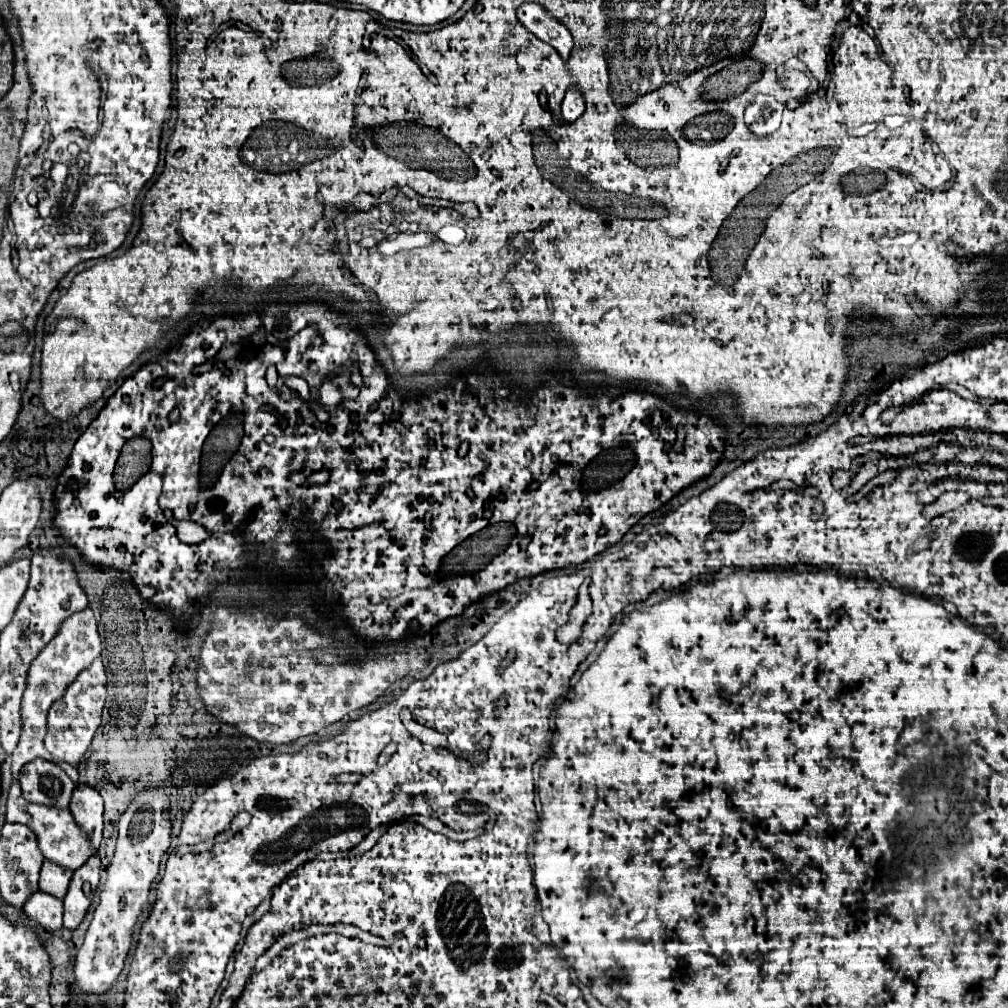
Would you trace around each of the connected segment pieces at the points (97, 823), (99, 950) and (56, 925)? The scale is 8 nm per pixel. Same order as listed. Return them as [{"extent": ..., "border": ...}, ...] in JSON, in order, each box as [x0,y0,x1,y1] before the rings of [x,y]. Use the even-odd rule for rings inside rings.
[{"extent":[70,784,102,850],"border":[[[78,784],[72,794],[70,812],[76,824],[86,832],[94,850],[98,850],[100,840],[102,840],[102,798],[100,794],[88,784]]]},{"extent":[74,792,170,996],"border":[[[142,792],[130,802],[128,810],[120,818],[116,854],[108,866],[108,878],[104,890],[100,892],[100,904],[94,910],[94,918],[74,962],[76,984],[84,994],[104,996],[124,970],[124,962],[132,946],[134,926],[142,910],[148,906],[148,894],[154,878],[158,876],[162,854],[170,846],[170,822],[168,818],[162,818],[166,810],[168,798],[162,792]]]},{"extent":[24,890,62,932],"border":[[[40,890],[24,904],[24,914],[46,932],[56,932],[62,928],[62,902]]]}]

